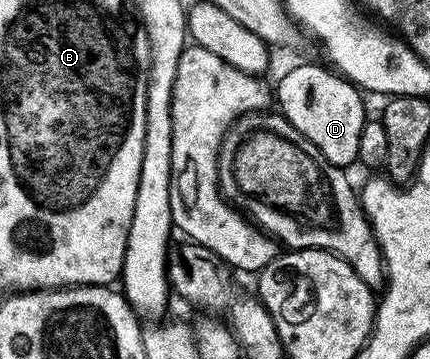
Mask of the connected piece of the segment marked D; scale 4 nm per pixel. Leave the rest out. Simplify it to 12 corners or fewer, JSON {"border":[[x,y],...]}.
{"border":[[302,63],[276,87],[280,113],[328,162],[357,160],[363,92]]}

